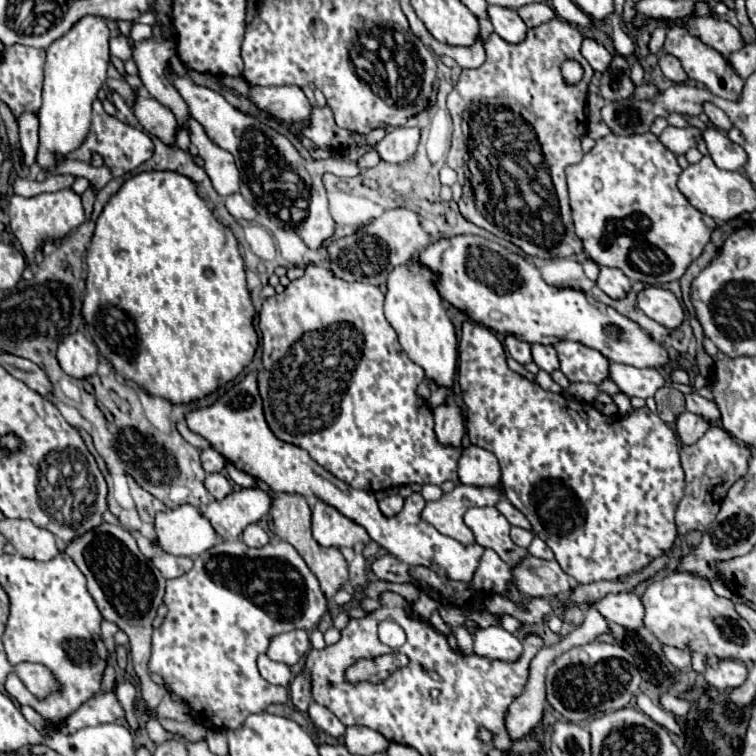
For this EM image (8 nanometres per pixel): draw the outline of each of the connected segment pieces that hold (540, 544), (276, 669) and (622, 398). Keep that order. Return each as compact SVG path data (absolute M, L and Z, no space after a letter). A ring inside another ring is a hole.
M533 538L533 542L531 542L531 546L527 548L533 556L537 556L537 558L545 558L545 560L555 560L555 554L551 552L551 548L541 540L541 538Z
M261 654L261 656L257 658L257 666L259 666L261 676L263 676L267 682L271 682L271 684L277 684L277 686L285 686L285 688L287 688L289 682L291 682L291 678L293 678L289 666L281 664L281 662L269 660L267 654Z
M614 394L612 395L613 400L615 400L615 404L617 404L617 408L619 408L619 414L621 416L627 416L627 414L631 414L635 408L631 406L631 400L625 396L625 394Z

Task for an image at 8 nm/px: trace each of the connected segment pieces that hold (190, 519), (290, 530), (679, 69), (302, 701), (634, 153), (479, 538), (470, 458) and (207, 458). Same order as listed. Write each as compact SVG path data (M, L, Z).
M183 504L173 510L167 510L167 512L157 512L153 528L155 528L155 546L161 546L167 554L173 554L173 556L193 558L193 556L203 554L217 542L217 534L211 528L211 524L207 522L207 518L203 518L199 508L195 508L191 504Z
M261 480L257 482L257 488L267 492L273 498L271 510L269 510L269 528L273 534L277 534L281 540L289 542L305 560L305 564L309 566L309 570L317 576L317 580L321 582L321 590L325 592L327 600L331 600L331 596L341 588L341 584L347 580L347 560L343 558L339 548L323 548L313 536L311 536L311 508L305 500L305 496L299 494L285 494L285 492L275 492L273 488L267 488L267 484L263 484Z
M661 52L659 54L659 66L663 70L663 74L673 80L673 82L685 82L687 74L683 72L683 66L679 64L679 60L675 60L675 56L671 56L669 52Z
M301 672L301 674L299 674L293 682L291 682L289 690L291 690L291 700L293 700L293 706L295 706L297 710L305 712L305 710L307 710L307 706L309 706L309 702L313 700L313 698L311 698L311 690L309 690L309 680L307 680L307 674L305 674L305 672Z
M651 132L643 136L615 136L609 134L593 146L589 154L583 156L579 164L567 168L569 202L575 222L575 232L583 242L585 252L599 266L617 266L631 280L639 280L651 286L661 286L671 280L679 280L687 266L701 256L703 246L709 242L713 228L717 226L713 218L695 210L687 198L677 188L677 178L681 168L673 152L667 152L659 138Z
M471 508L465 514L465 524L471 528L475 542L483 548L495 550L509 566L515 566L525 554L525 548L519 548L509 538L511 524L497 508Z
M479 446L463 450L463 456L459 458L459 482L477 488L499 488L501 470L495 454Z
M205 448L201 450L201 464L205 468L205 472L221 472L227 464L227 460L213 448Z

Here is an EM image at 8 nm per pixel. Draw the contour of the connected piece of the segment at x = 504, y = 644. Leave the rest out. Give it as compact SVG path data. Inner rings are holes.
M501 626L477 628L473 632L473 646L475 646L475 652L481 656L507 660L507 662L517 660L523 650L519 638Z

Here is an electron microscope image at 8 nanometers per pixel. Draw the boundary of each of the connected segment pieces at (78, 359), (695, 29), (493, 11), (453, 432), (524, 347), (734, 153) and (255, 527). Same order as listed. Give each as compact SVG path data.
M73 332L63 338L57 350L57 360L65 374L73 378L89 378L97 372L99 352L83 332Z
M689 16L687 20L681 20L681 24L683 28L687 28L687 32L691 32L691 36L699 36L703 44L715 48L717 52L723 52L723 56L729 56L731 52L737 52L745 46L739 30L725 20L711 16Z
M487 6L487 14L489 14L489 20L495 28L495 32L511 42L511 44L517 44L525 38L527 34L527 26L525 22L519 18L519 14L511 8L499 8L499 6Z
M443 402L435 410L435 434L441 444L461 446L461 438L465 434L463 412L455 402Z
M505 336L505 350L511 354L513 360L517 360L519 364L527 364L531 362L531 346L523 340L517 340L515 336Z
M705 128L703 138L707 142L709 156L713 162L723 170L739 170L747 162L747 152L743 152L743 146L731 142L725 132L717 128Z
M249 524L245 530L243 530L243 542L247 544L247 546L265 546L267 542L269 542L269 536L267 536L267 532L259 526L259 524Z

